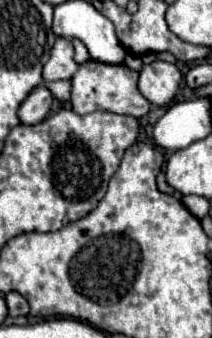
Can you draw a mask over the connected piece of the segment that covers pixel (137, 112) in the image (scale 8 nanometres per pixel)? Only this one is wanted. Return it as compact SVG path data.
M97 61L81 63L71 77L71 103L73 111L79 115L103 109L121 115L143 117L151 107L151 103L137 89L137 71L131 71L127 65L105 65Z

